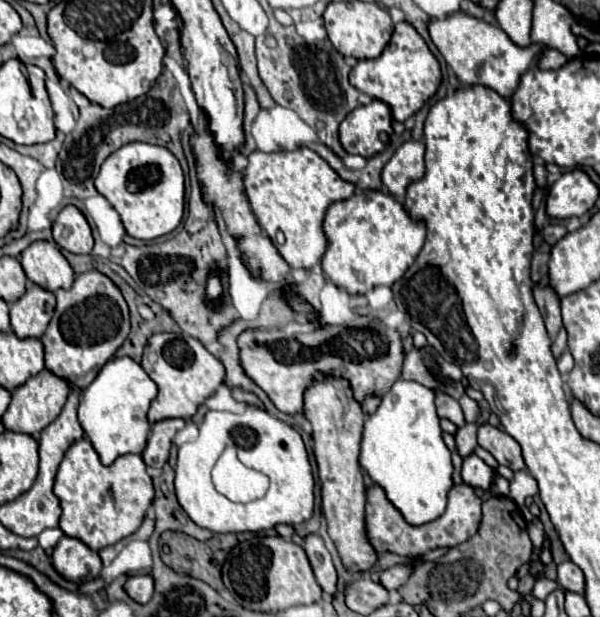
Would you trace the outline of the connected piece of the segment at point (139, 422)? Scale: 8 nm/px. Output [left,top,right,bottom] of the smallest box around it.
[78,356,156,464]

